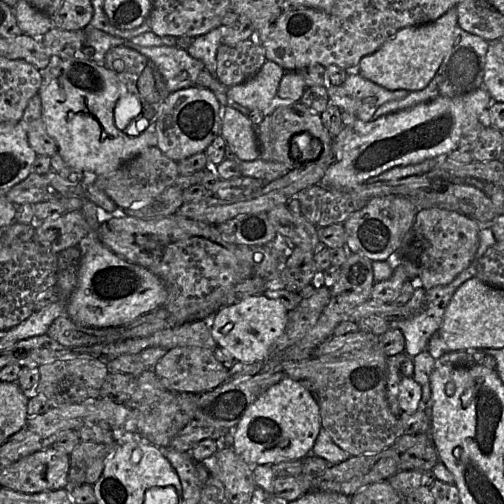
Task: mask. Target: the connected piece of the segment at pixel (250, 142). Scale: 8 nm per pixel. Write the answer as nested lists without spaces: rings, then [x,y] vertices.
[[[229,105],[222,108],[221,135],[235,159],[250,161],[259,157],[256,128],[247,116]]]

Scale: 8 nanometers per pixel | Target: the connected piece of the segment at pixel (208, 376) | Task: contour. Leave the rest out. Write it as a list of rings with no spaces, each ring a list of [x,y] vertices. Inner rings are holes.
[[[186,346],[169,350],[156,364],[154,371],[161,383],[171,392],[201,394],[224,383],[229,369],[215,358],[213,350]]]

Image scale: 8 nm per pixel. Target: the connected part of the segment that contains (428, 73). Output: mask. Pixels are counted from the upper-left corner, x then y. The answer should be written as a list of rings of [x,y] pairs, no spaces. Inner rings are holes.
[[[453,7],[434,22],[402,28],[377,51],[363,57],[356,71],[388,90],[422,90],[437,73],[458,26],[457,8]]]

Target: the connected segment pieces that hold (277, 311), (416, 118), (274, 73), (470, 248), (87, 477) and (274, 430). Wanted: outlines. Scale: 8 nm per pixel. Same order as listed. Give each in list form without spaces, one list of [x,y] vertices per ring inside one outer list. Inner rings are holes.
[[[255,295],[223,306],[211,318],[203,320],[209,320],[211,334],[217,346],[229,353],[235,361],[243,363],[263,362],[267,359],[272,345],[285,331],[288,322],[288,310],[278,300],[270,299],[264,295]]]
[[[482,87],[462,96],[441,96],[365,122],[365,125],[355,132],[355,137],[334,157],[318,185],[337,190],[350,190],[391,168],[419,164],[443,154],[448,155],[458,150],[465,128],[479,122],[481,113],[488,109],[492,102],[492,97]]]
[[[266,60],[252,78],[227,87],[226,95],[250,110],[268,112],[277,102],[277,91],[284,73],[285,70],[280,65]]]
[[[444,208],[420,209],[408,235],[408,246],[399,257],[411,259],[418,267],[417,283],[428,290],[452,282],[472,262],[479,247],[480,225],[473,218],[454,210]]]
[[[82,441],[70,454],[68,480],[70,486],[93,485],[101,476],[104,465],[116,448],[116,442],[111,444]]]
[[[284,377],[248,407],[233,431],[233,450],[251,465],[304,459],[311,454],[320,429],[320,409],[315,396],[299,381]]]

